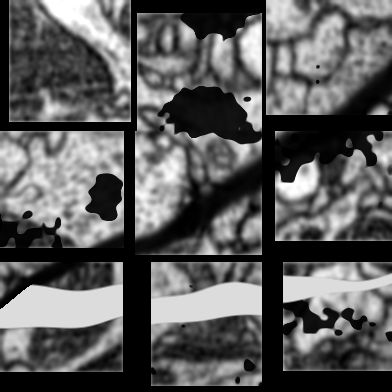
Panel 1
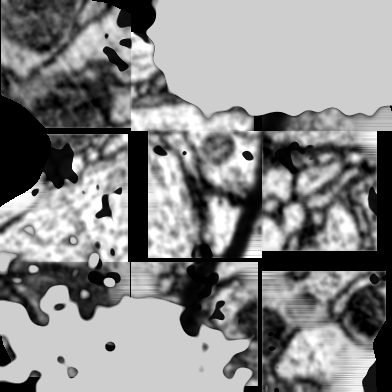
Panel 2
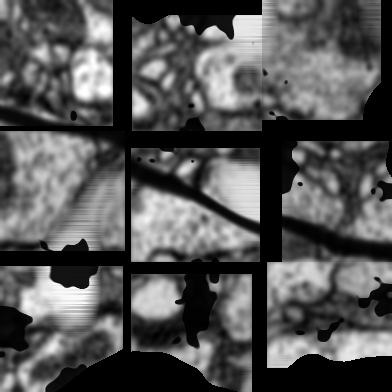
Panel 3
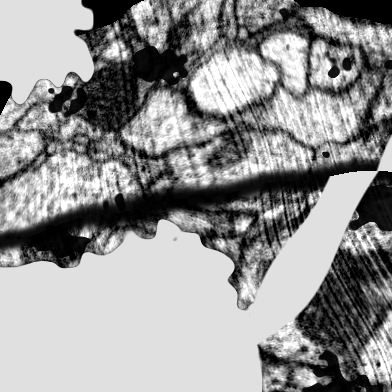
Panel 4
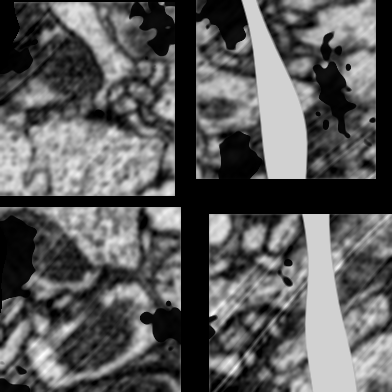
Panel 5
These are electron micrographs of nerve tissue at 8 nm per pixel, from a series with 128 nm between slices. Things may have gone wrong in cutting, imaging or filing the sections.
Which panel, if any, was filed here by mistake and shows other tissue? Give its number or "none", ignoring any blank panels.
none

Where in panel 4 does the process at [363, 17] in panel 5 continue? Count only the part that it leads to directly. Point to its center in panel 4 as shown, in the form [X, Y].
[235, 76]

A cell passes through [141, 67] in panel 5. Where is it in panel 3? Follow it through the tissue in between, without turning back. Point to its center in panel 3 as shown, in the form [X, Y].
[61, 53]

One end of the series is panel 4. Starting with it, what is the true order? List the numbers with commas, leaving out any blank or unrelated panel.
4, 2, 1, 5, 3

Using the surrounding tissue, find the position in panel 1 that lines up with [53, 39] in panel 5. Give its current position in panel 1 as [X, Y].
[44, 34]

